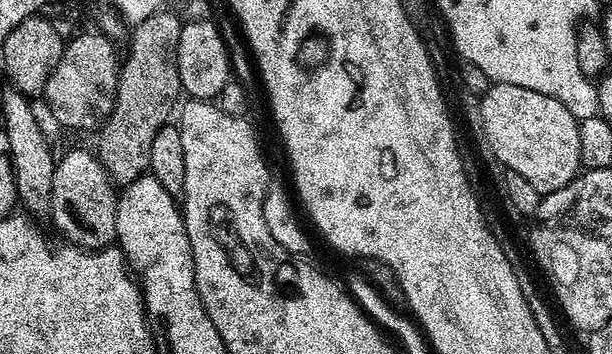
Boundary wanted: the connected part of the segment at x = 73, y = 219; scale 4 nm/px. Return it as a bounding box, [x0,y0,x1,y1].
[49,150,118,249]

